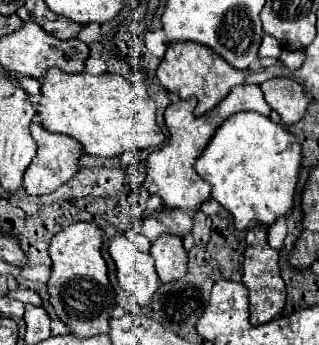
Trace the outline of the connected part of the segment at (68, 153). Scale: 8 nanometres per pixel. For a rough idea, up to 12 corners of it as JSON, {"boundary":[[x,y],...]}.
{"boundary":[[32,123],[38,153],[28,195],[48,195],[80,171],[82,145]]}

